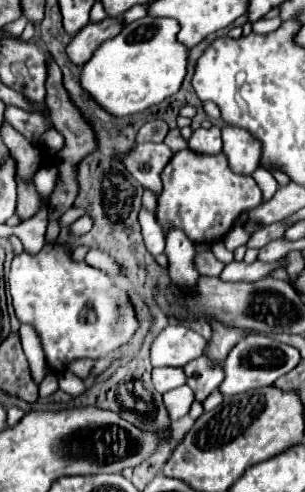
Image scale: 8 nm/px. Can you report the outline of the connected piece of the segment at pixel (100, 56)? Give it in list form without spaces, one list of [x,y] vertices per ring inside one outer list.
[[[145,16],[141,20],[135,20],[127,24],[119,36],[107,40],[97,48],[93,58],[83,66],[81,74],[81,86],[97,100],[99,106],[103,106],[109,114],[113,116],[129,116],[143,112],[149,106],[155,106],[163,102],[165,98],[173,96],[179,88],[181,82],[187,76],[187,58],[189,58],[189,48],[177,42],[177,32],[179,32],[179,22],[173,18],[151,18]]]

